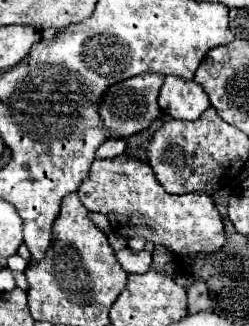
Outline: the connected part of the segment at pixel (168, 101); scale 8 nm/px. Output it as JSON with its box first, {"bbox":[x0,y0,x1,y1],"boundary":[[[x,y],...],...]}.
{"bbox":[158,75,208,121],"boundary":[[[168,75],[158,97],[160,109],[174,119],[196,121],[208,107],[208,95],[196,81],[184,81],[176,75]]]}

